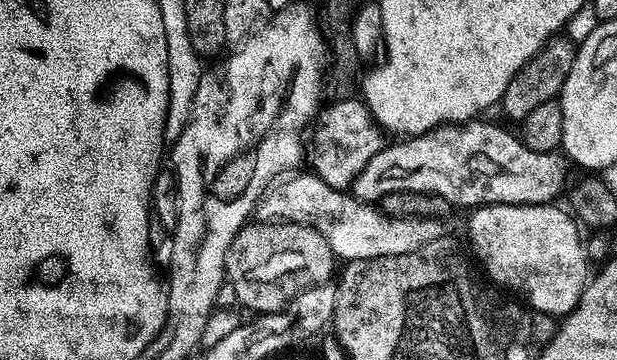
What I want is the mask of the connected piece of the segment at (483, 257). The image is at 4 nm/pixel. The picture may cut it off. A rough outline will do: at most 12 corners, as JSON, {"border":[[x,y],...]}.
{"border":[[554,202],[469,213],[481,271],[565,318],[592,271]]}

